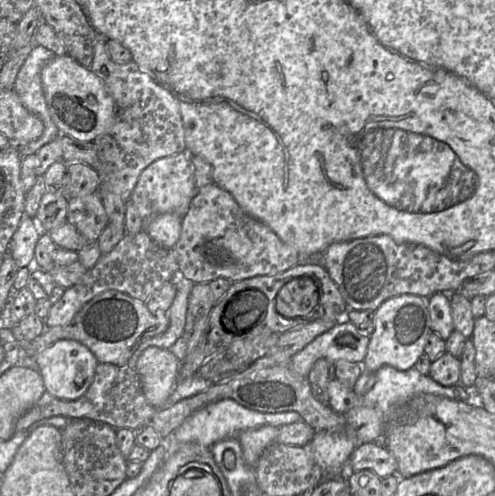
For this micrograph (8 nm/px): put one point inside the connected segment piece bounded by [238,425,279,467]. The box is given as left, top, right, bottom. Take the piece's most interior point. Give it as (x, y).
(253, 442)

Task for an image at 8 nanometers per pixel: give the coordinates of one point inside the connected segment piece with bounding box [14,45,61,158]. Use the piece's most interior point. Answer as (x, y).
(28, 86)

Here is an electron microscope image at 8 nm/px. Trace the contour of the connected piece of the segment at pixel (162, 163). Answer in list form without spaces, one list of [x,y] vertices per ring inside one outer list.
[[[183,152],[157,159],[148,165],[141,172],[129,200],[137,208],[139,215],[144,221],[144,230],[145,224],[158,215],[174,213],[183,217],[187,213],[196,191],[197,186],[195,183],[194,167],[191,157],[188,153]]]

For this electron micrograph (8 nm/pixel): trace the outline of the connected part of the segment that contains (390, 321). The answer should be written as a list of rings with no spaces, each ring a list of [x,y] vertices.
[[[402,294],[384,301],[374,311],[375,328],[369,336],[367,353],[363,361],[364,370],[376,373],[383,366],[398,370],[414,368],[424,354],[427,337],[432,331],[427,300],[413,294]]]

